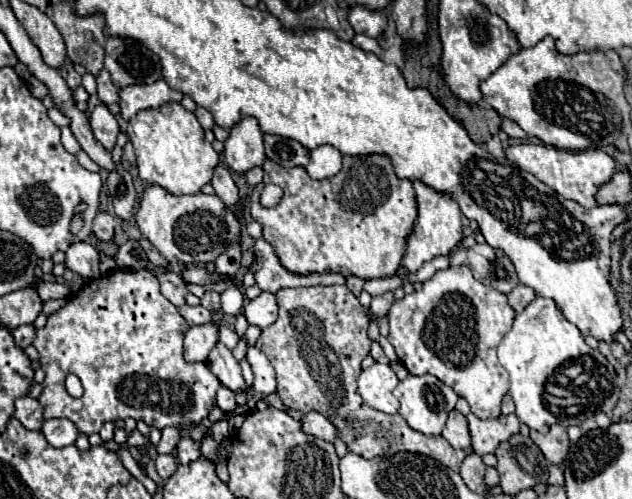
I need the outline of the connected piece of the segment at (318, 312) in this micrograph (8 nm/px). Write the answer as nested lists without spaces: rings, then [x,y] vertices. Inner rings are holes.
[[[314,285],[300,289],[280,289],[276,293],[278,319],[262,331],[256,347],[268,357],[276,369],[276,393],[296,411],[318,411],[332,421],[336,435],[348,449],[364,459],[390,457],[394,453],[418,453],[436,459],[438,463],[460,469],[464,451],[452,449],[442,435],[424,435],[408,429],[404,417],[386,415],[368,407],[360,393],[356,379],[362,371],[360,363],[370,353],[368,323],[370,311],[360,305],[358,297],[346,285]],[[322,339],[332,351],[322,351]]]

